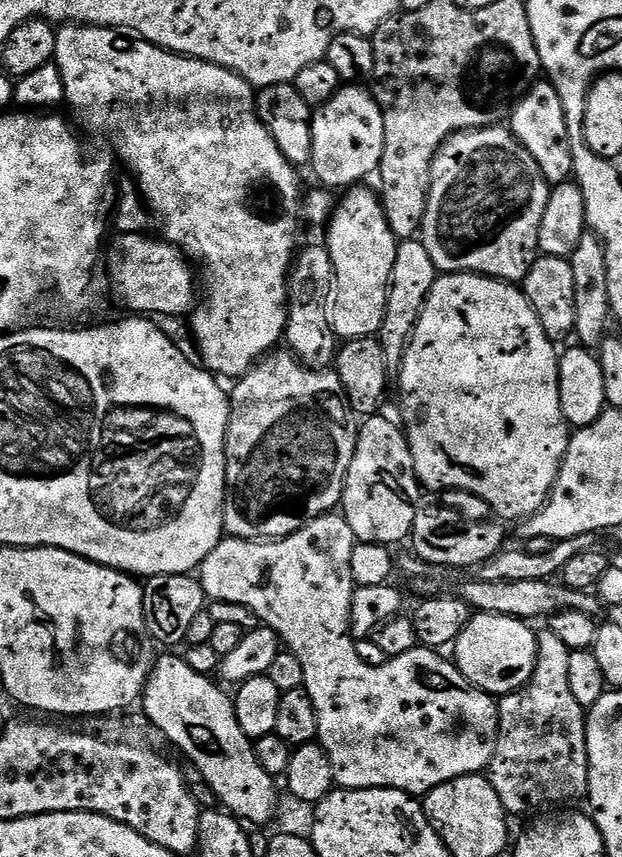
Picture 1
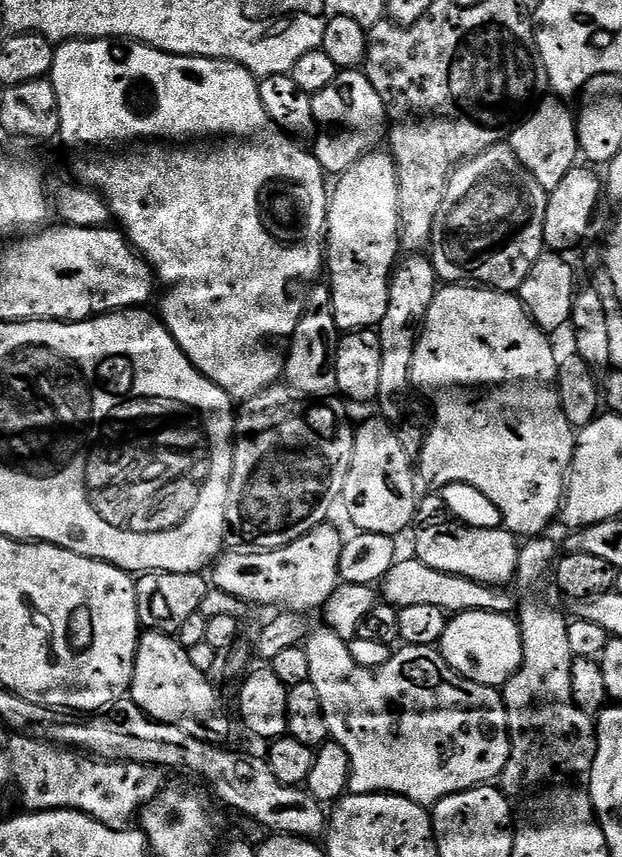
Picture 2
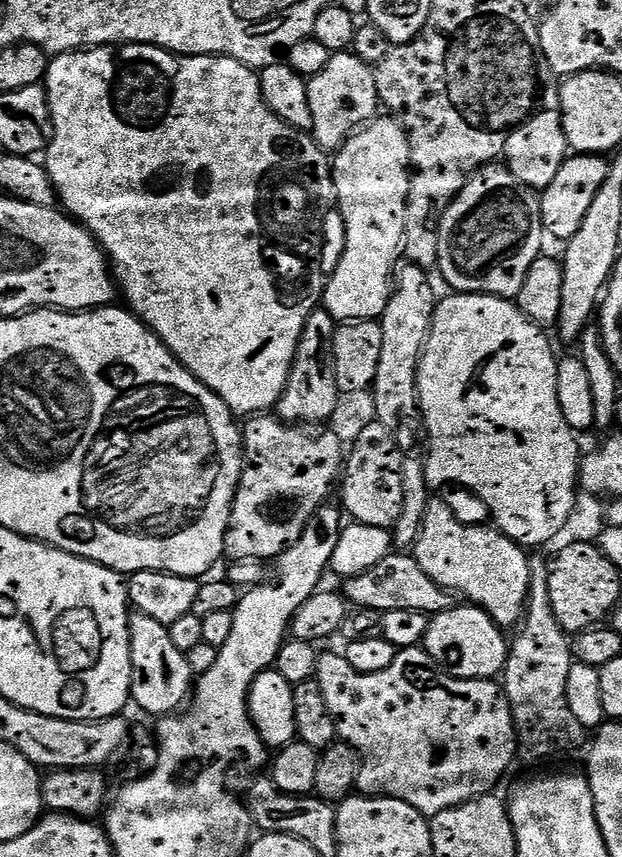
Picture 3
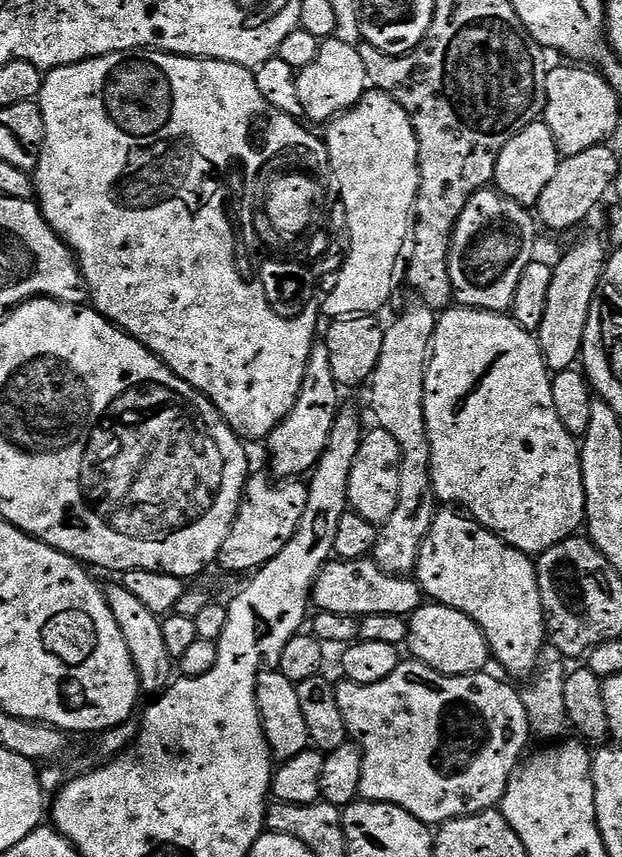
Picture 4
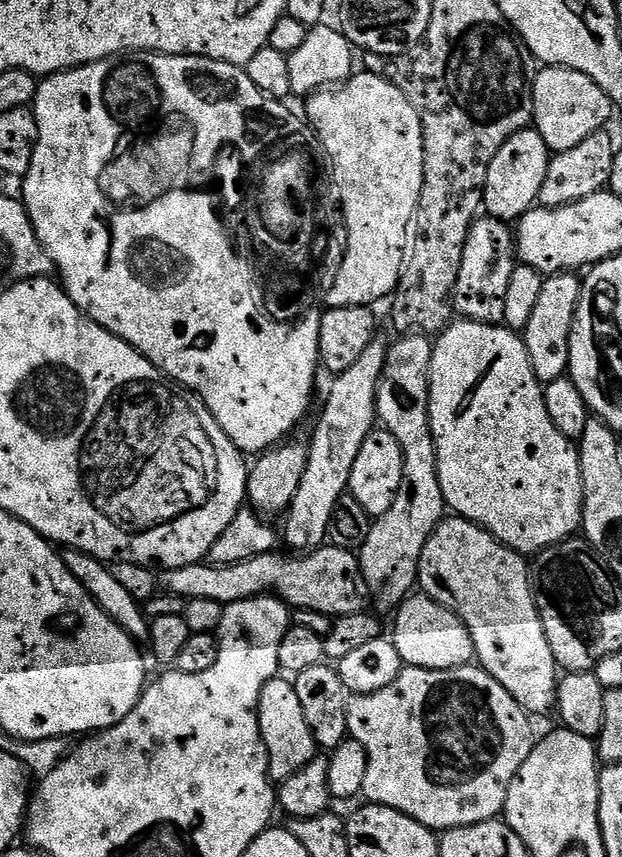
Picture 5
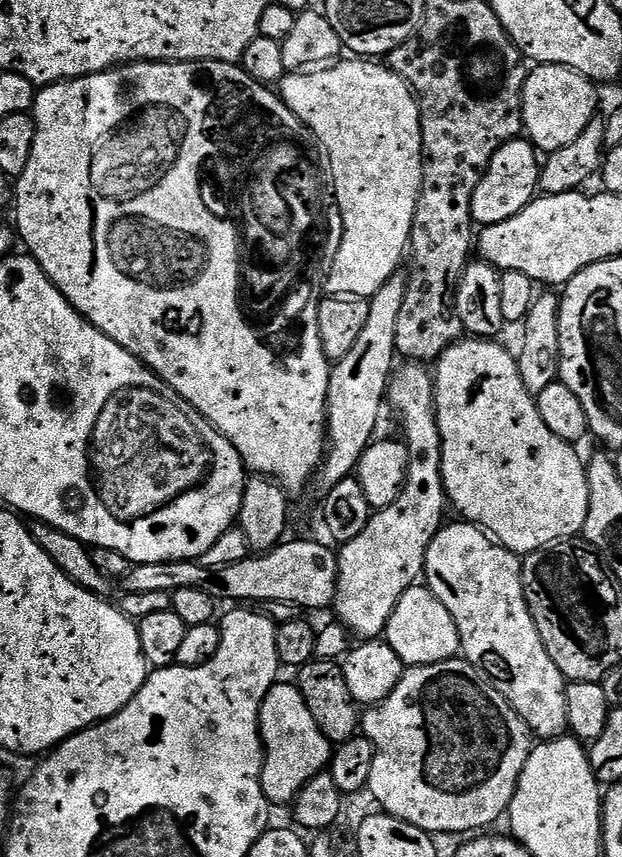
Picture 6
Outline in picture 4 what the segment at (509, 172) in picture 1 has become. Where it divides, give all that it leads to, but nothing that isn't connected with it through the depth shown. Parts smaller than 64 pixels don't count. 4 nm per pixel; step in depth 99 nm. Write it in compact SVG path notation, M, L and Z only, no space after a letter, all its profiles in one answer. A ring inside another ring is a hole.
M485 186L475 192L452 225L452 241L448 247L448 277L455 303L462 308L507 313L514 302L514 290L518 290L518 278L522 278L522 270L526 270L526 266L530 266L537 255L536 228L537 217L525 205L512 200L495 187Z

